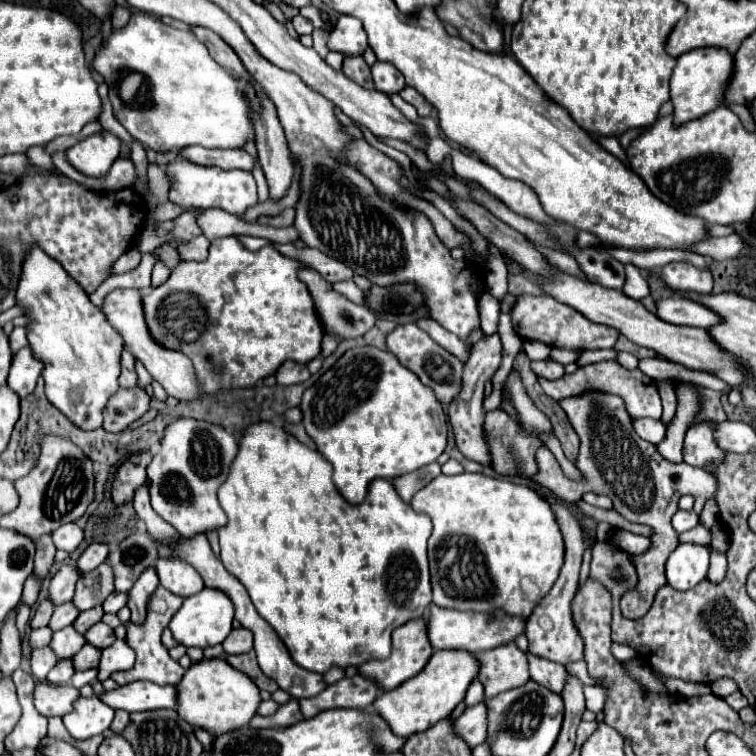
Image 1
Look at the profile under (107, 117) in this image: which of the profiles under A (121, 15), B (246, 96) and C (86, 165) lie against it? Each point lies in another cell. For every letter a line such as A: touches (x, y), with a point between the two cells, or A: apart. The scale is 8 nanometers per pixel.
A: apart
B: touches (113, 109)
C: touches (113, 135)

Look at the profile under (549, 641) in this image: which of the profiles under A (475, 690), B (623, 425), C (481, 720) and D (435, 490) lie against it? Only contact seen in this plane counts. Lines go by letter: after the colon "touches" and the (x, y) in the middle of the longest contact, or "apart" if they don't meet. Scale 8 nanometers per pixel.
A: apart
B: touches (551, 493)
C: apart
D: touches (564, 553)

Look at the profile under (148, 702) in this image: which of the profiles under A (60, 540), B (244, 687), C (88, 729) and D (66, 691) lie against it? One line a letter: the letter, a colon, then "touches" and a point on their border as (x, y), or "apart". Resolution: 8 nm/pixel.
A: apart
B: touches (177, 696)
C: touches (107, 704)
D: apart

